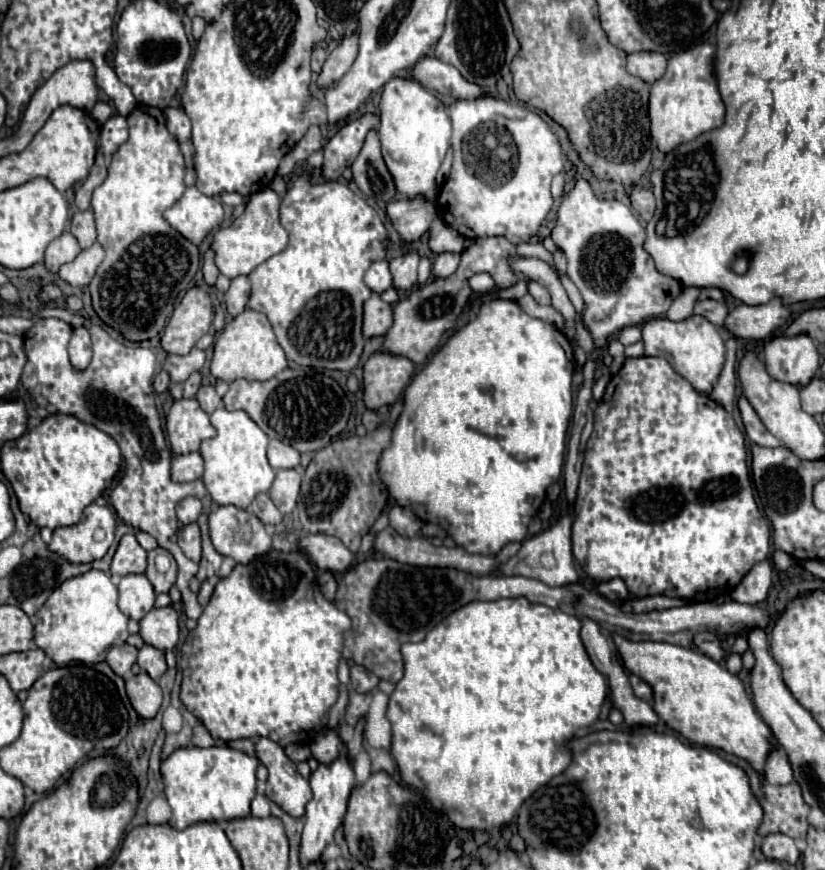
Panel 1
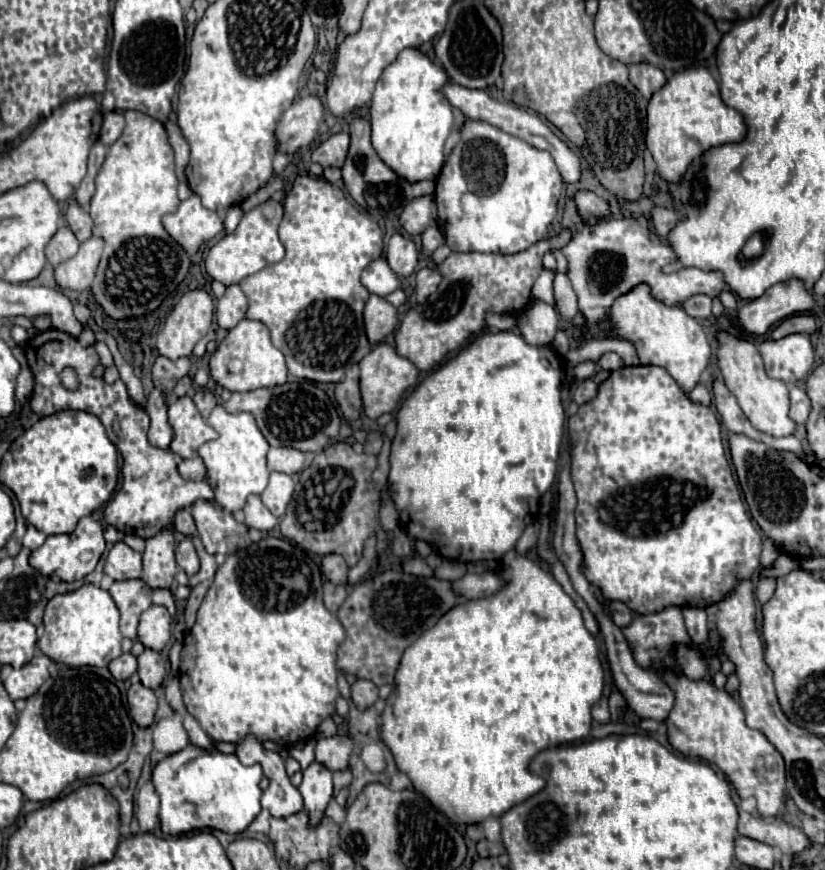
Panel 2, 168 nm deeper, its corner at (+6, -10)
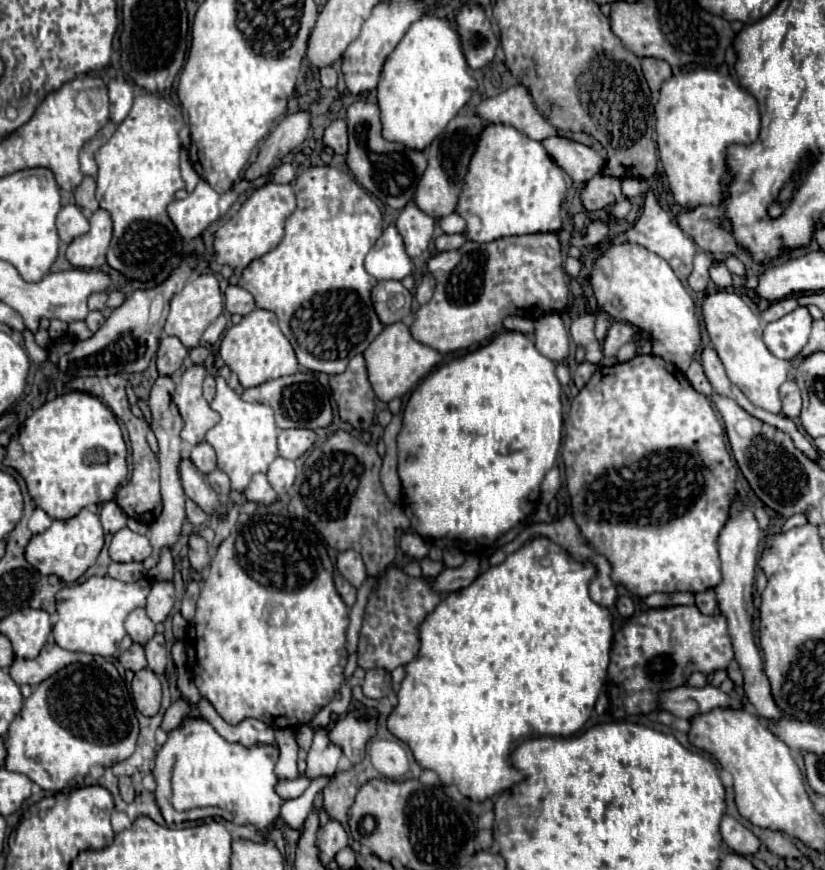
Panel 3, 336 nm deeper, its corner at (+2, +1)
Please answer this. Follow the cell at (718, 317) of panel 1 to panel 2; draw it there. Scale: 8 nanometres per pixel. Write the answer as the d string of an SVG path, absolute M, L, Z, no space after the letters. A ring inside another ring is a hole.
M694 295L682 307L694 319L710 319L712 315L712 299L708 295Z

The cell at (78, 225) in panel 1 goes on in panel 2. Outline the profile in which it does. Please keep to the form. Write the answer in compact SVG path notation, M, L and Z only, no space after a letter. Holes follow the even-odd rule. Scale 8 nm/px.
M70 201L70 207L66 211L66 223L72 229L72 233L76 235L76 239L80 243L84 243L86 239L92 237L92 219L88 215L88 211L84 211L78 203Z

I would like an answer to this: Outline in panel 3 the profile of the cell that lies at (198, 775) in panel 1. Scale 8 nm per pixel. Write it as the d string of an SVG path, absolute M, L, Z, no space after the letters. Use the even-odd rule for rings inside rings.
M200 716L186 718L168 738L176 742L176 760L170 776L170 804L176 806L178 823L220 816L234 824L254 824L260 830L270 830L274 826L280 806L284 804L284 798L274 790L278 782L274 764L280 754L276 746L260 744L246 748L238 742L228 742Z

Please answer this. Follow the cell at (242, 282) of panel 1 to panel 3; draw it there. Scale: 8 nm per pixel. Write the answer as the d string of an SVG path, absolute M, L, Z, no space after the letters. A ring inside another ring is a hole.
M228 286L226 294L224 294L224 300L226 300L226 310L230 314L250 314L256 306L254 306L254 298L250 292L246 292L244 288L240 286Z

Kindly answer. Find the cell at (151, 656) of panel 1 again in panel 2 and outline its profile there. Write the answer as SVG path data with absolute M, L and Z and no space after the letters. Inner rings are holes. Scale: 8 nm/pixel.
M146 649L138 657L138 677L140 677L142 685L146 685L148 689L160 687L164 673L166 673L166 665L164 665L164 659L160 653Z

